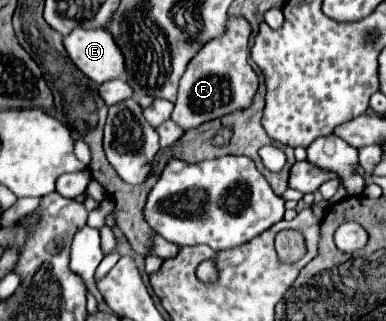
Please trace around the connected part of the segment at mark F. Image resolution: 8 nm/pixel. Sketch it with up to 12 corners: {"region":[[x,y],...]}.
{"region":[[251,25],[225,33],[189,61],[171,119],[191,129],[251,107]]}

